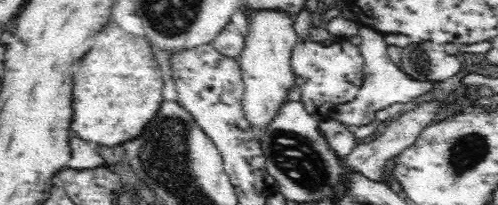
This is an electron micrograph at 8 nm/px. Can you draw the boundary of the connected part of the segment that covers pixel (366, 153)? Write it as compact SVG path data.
M422 103L416 109L406 111L406 113L402 113L395 120L388 121L381 126L381 130L375 137L370 139L370 142L357 143L352 148L352 151L342 158L343 173L345 175L348 175L348 173L360 173L364 177L368 177L368 179L382 183L384 181L383 176L385 175L386 161L394 156L398 156L404 148L413 144L414 140L419 137L425 127L444 120L442 111L444 111L444 107L438 105L438 103Z

